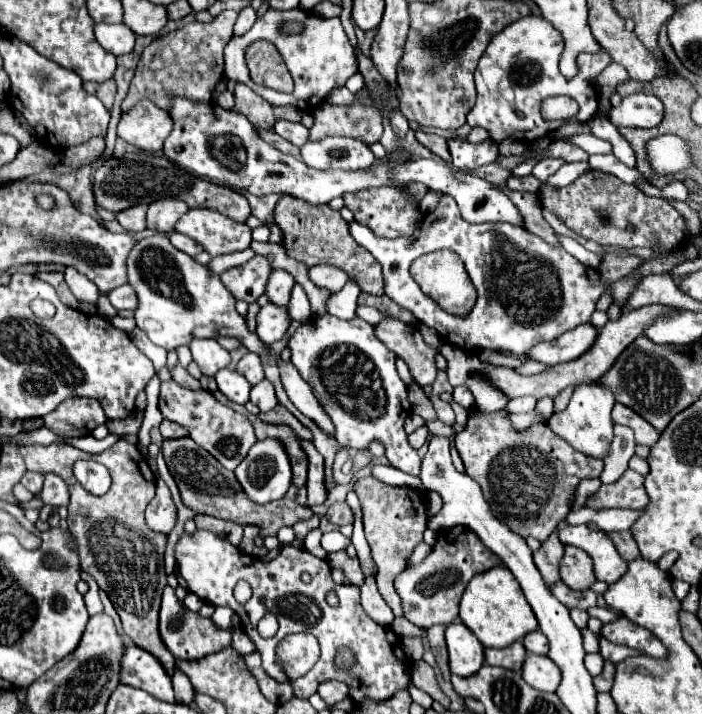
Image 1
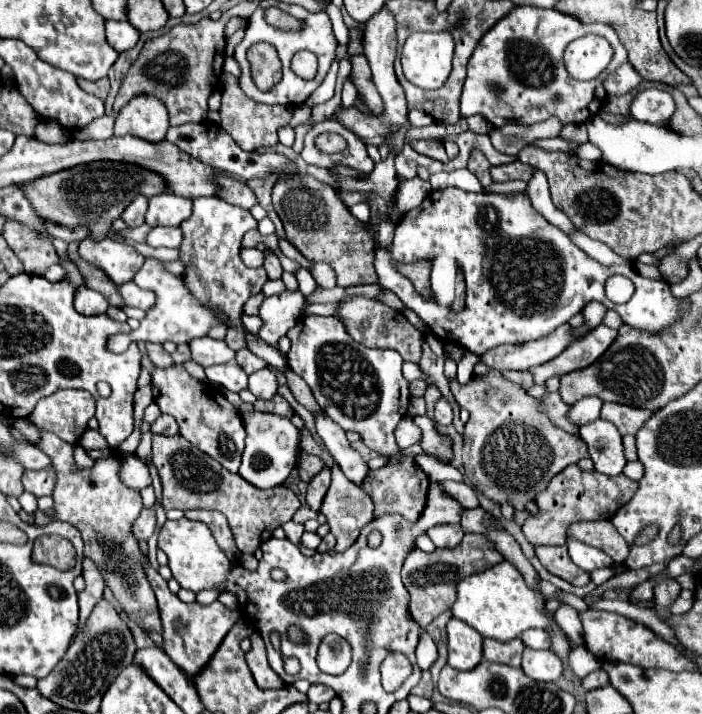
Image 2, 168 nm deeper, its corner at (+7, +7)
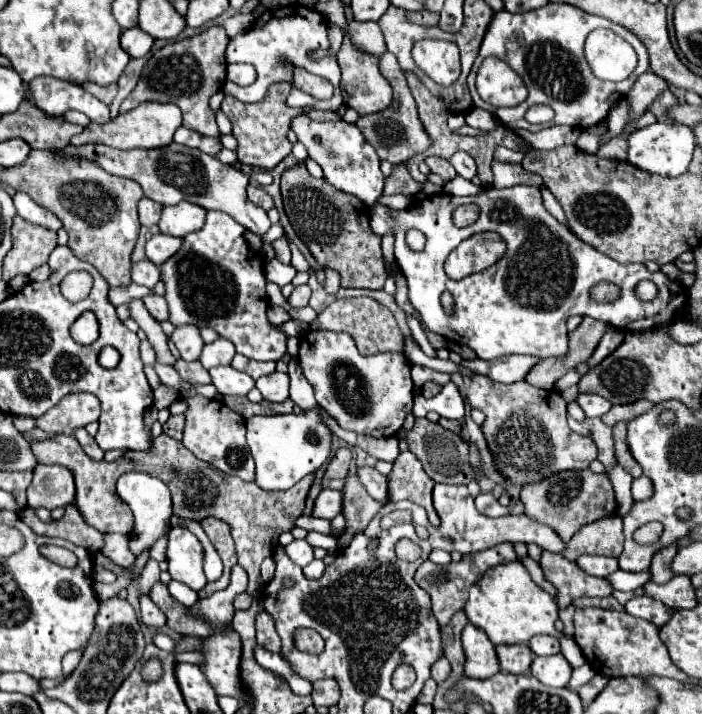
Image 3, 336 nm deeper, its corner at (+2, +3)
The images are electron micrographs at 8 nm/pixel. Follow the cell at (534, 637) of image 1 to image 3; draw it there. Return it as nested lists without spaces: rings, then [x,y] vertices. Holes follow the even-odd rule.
[[[534,636],[530,642],[528,642],[530,650],[536,654],[536,656],[552,656],[556,652],[560,652],[560,644],[556,638],[552,636]]]

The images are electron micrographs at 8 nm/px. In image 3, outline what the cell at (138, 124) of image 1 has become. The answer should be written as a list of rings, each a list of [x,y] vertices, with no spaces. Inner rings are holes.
[[[146,102],[146,104],[140,104],[138,108],[126,112],[126,114],[120,114],[116,120],[110,120],[104,126],[88,124],[80,136],[72,138],[71,145],[82,146],[82,144],[88,144],[88,142],[104,142],[104,144],[120,148],[120,150],[130,150],[130,148],[162,148],[162,146],[168,146],[172,142],[174,132],[178,130],[180,124],[182,124],[180,108],[176,108],[172,104]]]

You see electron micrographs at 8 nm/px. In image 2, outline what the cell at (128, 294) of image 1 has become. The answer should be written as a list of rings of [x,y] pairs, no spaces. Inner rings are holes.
[[[135,282],[121,284],[121,286],[119,286],[119,292],[121,292],[121,296],[125,298],[125,304],[127,304],[127,306],[141,308],[141,310],[149,310],[149,308],[155,304],[155,294],[141,290],[139,286],[135,286]]]

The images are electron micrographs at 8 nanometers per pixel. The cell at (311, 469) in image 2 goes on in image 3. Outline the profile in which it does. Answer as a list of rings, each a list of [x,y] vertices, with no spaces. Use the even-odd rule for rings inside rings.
[[[338,448],[334,452],[334,458],[328,462],[324,478],[322,478],[322,488],[334,488],[334,490],[342,490],[344,486],[344,478],[348,474],[348,464],[352,460],[352,454],[348,448]]]

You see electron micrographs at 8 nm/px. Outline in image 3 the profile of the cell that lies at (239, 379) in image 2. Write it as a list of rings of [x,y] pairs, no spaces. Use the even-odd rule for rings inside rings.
[[[218,366],[210,370],[212,384],[218,388],[222,396],[246,396],[254,388],[254,380],[244,374],[234,370],[232,366]]]

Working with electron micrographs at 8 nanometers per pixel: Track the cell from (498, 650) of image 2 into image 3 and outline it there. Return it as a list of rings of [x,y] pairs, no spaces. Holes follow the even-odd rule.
[[[526,644],[516,646],[496,646],[496,654],[500,660],[500,670],[510,674],[530,674],[532,652]]]

